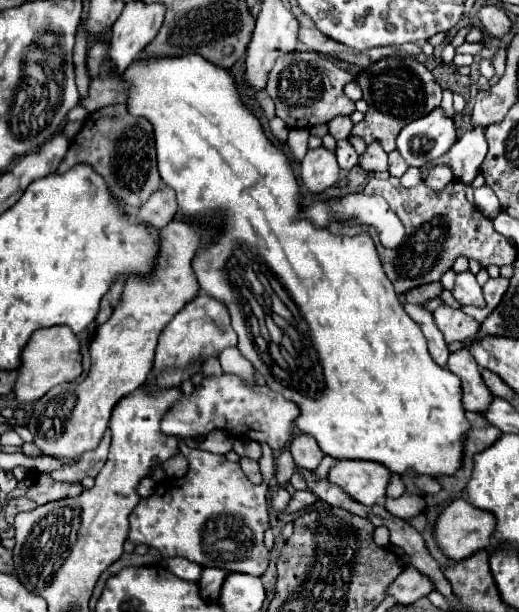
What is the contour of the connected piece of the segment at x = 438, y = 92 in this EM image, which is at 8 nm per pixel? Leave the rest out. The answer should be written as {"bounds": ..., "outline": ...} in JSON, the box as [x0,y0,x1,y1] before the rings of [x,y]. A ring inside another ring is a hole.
{"bounds":[352,58,442,154],"outline":[[[384,58],[370,68],[366,68],[358,78],[364,90],[364,100],[368,102],[368,112],[360,124],[352,128],[352,136],[362,138],[366,144],[378,142],[386,154],[396,150],[396,136],[400,130],[424,114],[430,114],[442,100],[442,88],[434,80],[432,72],[420,64],[416,58]]]}

